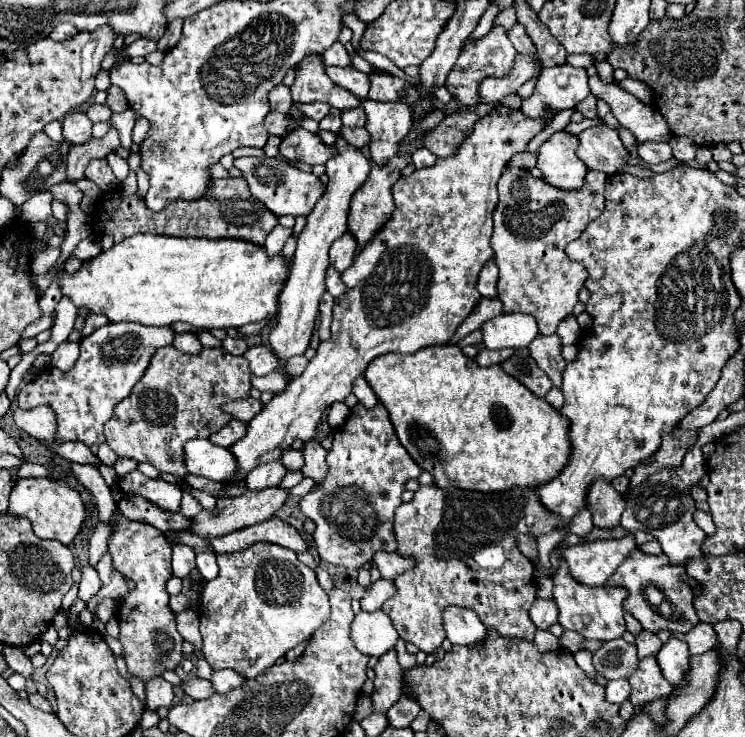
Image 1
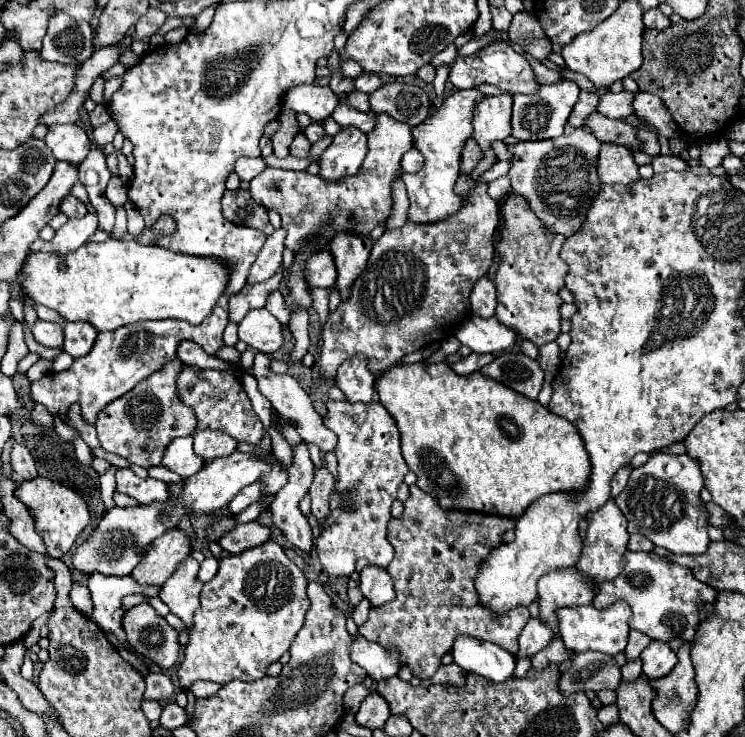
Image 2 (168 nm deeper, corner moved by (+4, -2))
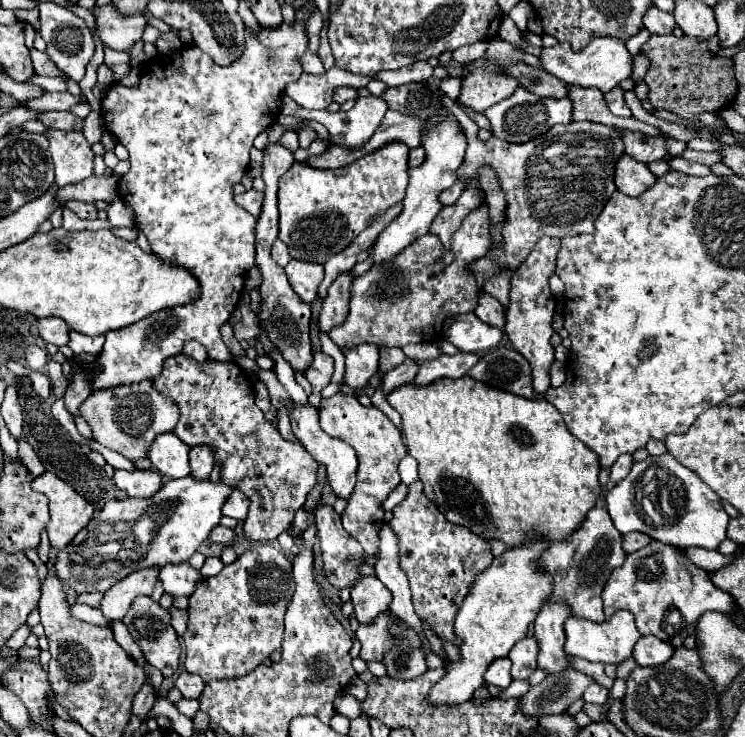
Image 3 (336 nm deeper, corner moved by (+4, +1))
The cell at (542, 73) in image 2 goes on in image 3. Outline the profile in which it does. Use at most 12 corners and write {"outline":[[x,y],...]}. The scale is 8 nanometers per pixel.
{"outline":[[570,86],[572,120],[660,134],[636,118],[614,116],[600,90]]}

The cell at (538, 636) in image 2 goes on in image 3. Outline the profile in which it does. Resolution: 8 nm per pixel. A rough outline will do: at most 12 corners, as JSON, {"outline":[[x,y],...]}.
{"outline":[[524,638],[508,654],[512,680],[524,680],[536,670],[538,642]]}

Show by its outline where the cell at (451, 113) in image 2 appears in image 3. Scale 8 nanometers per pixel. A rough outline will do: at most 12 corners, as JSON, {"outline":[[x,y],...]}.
{"outline":[[442,102],[410,170],[402,214],[376,238],[374,266],[428,232],[464,162],[466,138]]}

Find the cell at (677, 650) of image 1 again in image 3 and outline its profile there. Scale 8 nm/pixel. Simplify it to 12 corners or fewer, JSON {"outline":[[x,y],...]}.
{"outline":[[642,636],[634,646],[638,666],[660,666],[674,648]]}

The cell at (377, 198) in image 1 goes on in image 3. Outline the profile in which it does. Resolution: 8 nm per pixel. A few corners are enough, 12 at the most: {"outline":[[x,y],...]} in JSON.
{"outline":[[350,272],[328,288],[320,332],[330,332],[348,316]]}

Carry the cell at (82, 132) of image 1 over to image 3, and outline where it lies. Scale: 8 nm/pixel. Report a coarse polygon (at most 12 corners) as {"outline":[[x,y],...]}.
{"outline":[[40,122],[20,128],[44,134],[64,188],[92,176],[94,152],[82,132],[62,132]]}

